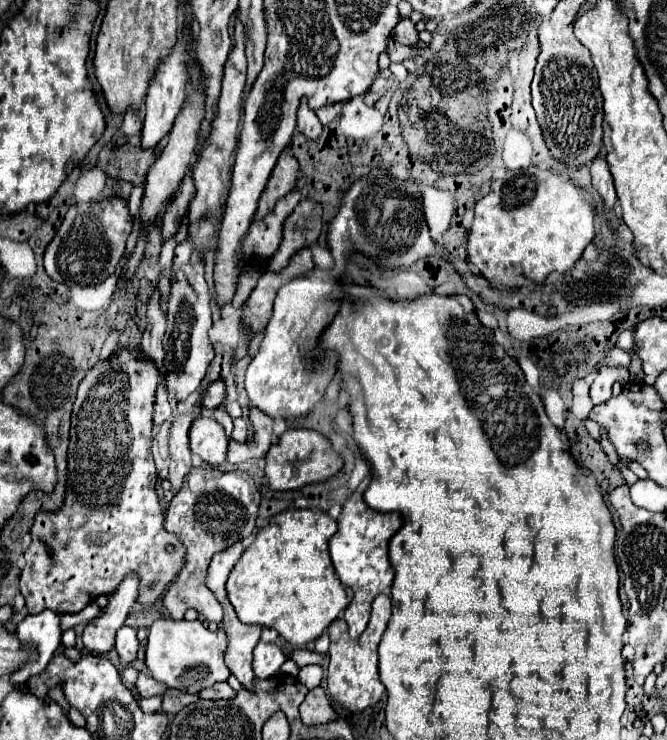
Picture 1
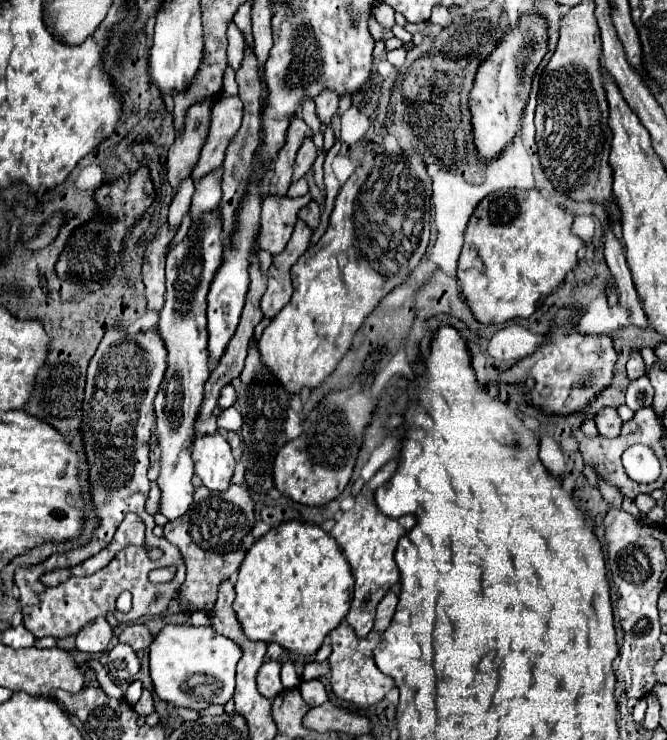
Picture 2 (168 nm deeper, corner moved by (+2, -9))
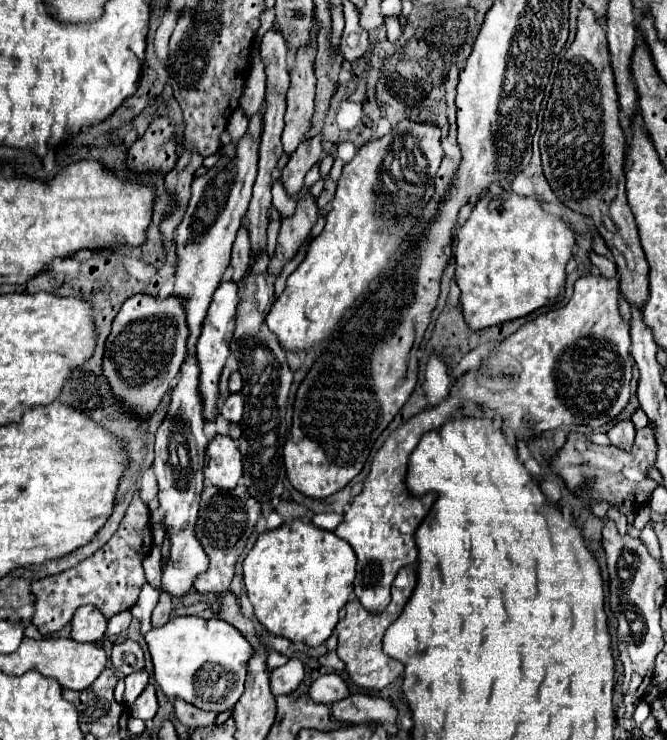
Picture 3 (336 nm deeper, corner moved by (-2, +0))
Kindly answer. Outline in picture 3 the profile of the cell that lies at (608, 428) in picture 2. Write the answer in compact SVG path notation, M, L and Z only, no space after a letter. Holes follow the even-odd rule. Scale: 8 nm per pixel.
M621 421L621 423L613 425L607 435L615 447L619 447L623 451L631 451L633 439L635 439L635 427L631 421Z

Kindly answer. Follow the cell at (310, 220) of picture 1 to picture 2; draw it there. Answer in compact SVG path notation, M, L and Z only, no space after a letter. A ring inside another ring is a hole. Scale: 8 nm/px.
M311 200L301 212L299 212L299 220L303 220L311 230L315 230L319 226L319 216L321 216L321 210L319 210L319 204L315 200Z

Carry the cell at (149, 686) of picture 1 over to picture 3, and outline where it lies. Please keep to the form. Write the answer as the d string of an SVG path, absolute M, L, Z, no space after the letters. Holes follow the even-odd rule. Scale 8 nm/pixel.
M147 685L147 687L145 687L145 691L137 697L137 701L135 701L129 709L131 709L131 717L143 719L143 721L153 719L153 717L155 717L155 713L157 713L155 687L153 687L153 685Z

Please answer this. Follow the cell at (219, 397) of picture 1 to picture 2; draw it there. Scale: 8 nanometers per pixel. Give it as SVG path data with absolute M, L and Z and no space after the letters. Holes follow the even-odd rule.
M227 384L227 386L221 390L221 396L219 396L219 402L217 402L217 406L219 406L221 410L225 410L225 408L233 406L233 404L235 404L235 400L237 400L235 388L233 388L231 384Z

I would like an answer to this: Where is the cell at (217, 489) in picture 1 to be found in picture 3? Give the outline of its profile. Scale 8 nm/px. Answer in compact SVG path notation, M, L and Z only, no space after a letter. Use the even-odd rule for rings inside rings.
M243 485L235 489L219 489L205 487L201 493L201 511L197 523L197 537L203 543L211 565L195 581L195 589L201 593L225 593L235 573L235 563L247 545L247 535L253 531L257 519L261 515L261 503L255 501Z

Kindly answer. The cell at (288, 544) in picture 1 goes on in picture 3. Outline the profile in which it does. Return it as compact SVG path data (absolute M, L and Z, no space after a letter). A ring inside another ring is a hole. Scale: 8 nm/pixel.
M291 521L289 525L281 525L279 529L265 531L257 537L253 549L243 561L243 583L247 587L247 597L255 609L257 621L269 633L289 641L301 641L309 647L319 647L331 637L339 621L339 611L349 601L353 591L355 565L357 557L347 541L339 539L331 531L317 529L313 523Z

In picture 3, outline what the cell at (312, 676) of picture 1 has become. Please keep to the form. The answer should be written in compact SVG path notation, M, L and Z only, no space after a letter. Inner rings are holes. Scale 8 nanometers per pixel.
M329 673L329 675L321 675L317 681L313 681L309 695L315 703L335 703L349 695L349 687L339 675Z

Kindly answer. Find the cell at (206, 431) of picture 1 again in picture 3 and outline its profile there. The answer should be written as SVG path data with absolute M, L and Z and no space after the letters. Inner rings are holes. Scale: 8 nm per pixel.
M217 435L207 447L205 479L219 489L235 489L243 475L241 453L231 437Z

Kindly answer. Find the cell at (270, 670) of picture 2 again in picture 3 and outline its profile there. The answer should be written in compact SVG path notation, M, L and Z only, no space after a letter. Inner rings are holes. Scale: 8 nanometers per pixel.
M289 659L287 665L271 671L271 691L275 697L293 693L303 681L303 663L299 659Z

